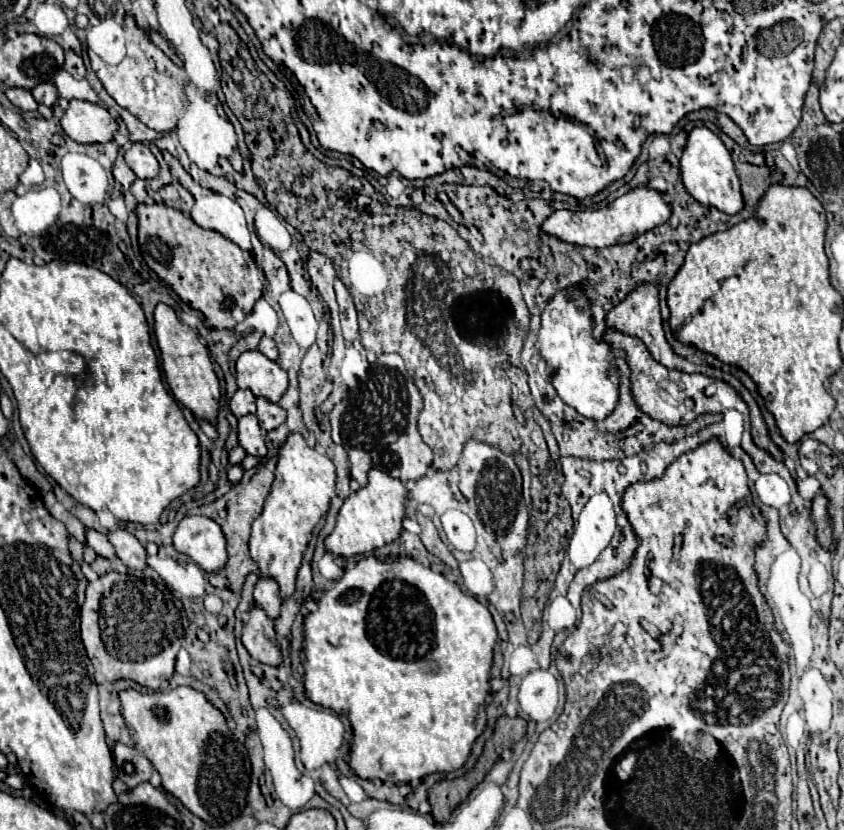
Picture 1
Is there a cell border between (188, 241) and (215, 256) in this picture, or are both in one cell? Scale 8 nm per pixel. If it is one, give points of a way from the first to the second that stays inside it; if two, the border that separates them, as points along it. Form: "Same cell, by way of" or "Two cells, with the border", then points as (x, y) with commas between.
Same cell, by way of (215, 249)

